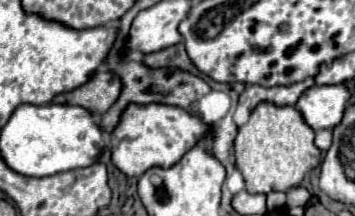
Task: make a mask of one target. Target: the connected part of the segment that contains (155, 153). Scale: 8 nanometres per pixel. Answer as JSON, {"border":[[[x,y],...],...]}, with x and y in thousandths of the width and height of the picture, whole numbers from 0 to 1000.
{"border":[[[369,477],[369,495],[346,505],[346,532],[330,588],[318,597],[330,681],[313,690],[313,755],[358,819],[392,819],[403,810],[403,792],[437,764],[442,773],[493,764],[515,727],[515,708],[527,708],[583,616],[589,588],[510,495],[459,495],[459,477],[420,486]]]}

